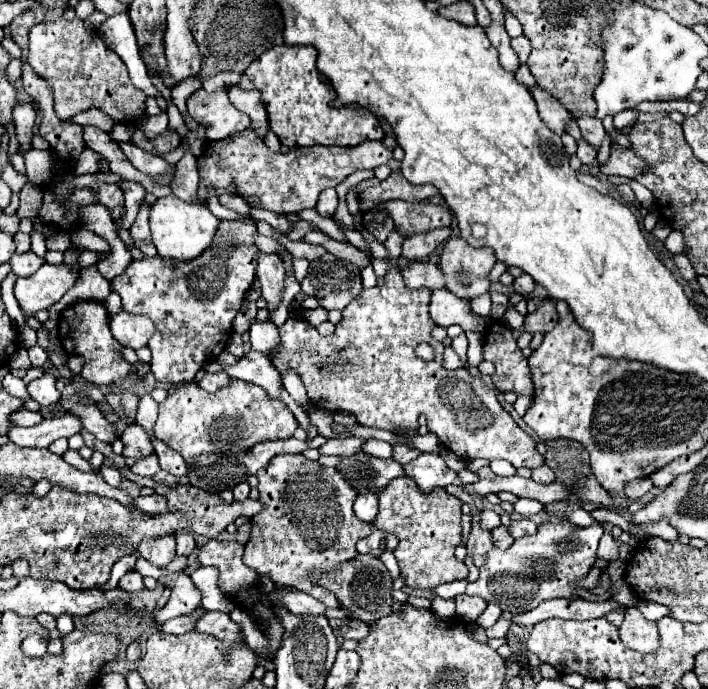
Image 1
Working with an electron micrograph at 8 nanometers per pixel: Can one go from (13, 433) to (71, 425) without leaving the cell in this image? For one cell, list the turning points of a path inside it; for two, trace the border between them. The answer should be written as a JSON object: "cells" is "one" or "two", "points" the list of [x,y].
{"cells":"one","points":[[42,431]]}

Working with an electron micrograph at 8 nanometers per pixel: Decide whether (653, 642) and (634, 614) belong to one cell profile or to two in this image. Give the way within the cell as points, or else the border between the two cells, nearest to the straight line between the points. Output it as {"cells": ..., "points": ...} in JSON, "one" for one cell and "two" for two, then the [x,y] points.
{"cells":"one","points":[[646,628]]}

